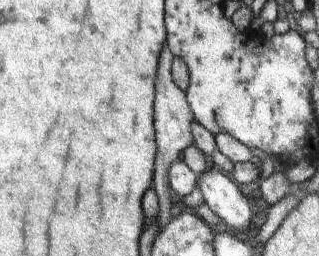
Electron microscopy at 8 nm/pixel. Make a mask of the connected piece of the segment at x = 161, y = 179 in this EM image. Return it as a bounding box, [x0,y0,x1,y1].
[152,43,195,236]

